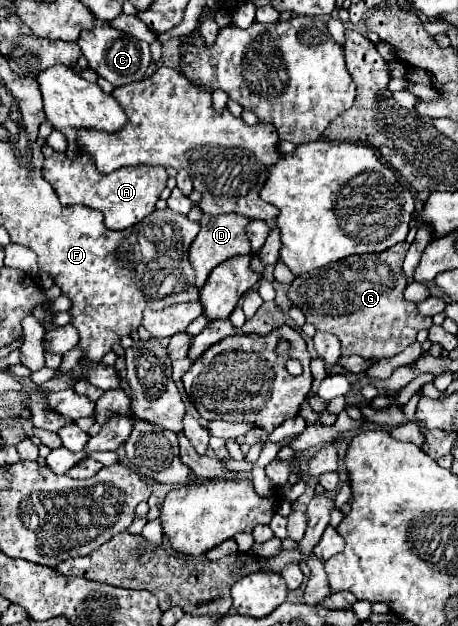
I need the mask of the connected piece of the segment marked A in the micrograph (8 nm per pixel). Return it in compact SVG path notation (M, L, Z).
M53 153L49 159L45 159L43 165L43 177L53 185L63 205L87 205L91 209L97 209L105 215L107 229L127 229L141 219L145 219L153 209L155 203L165 189L167 183L167 171L163 167L139 167L139 171L113 171L113 173L99 173L95 167L95 161L91 155L81 153L75 159L67 159L65 153Z

